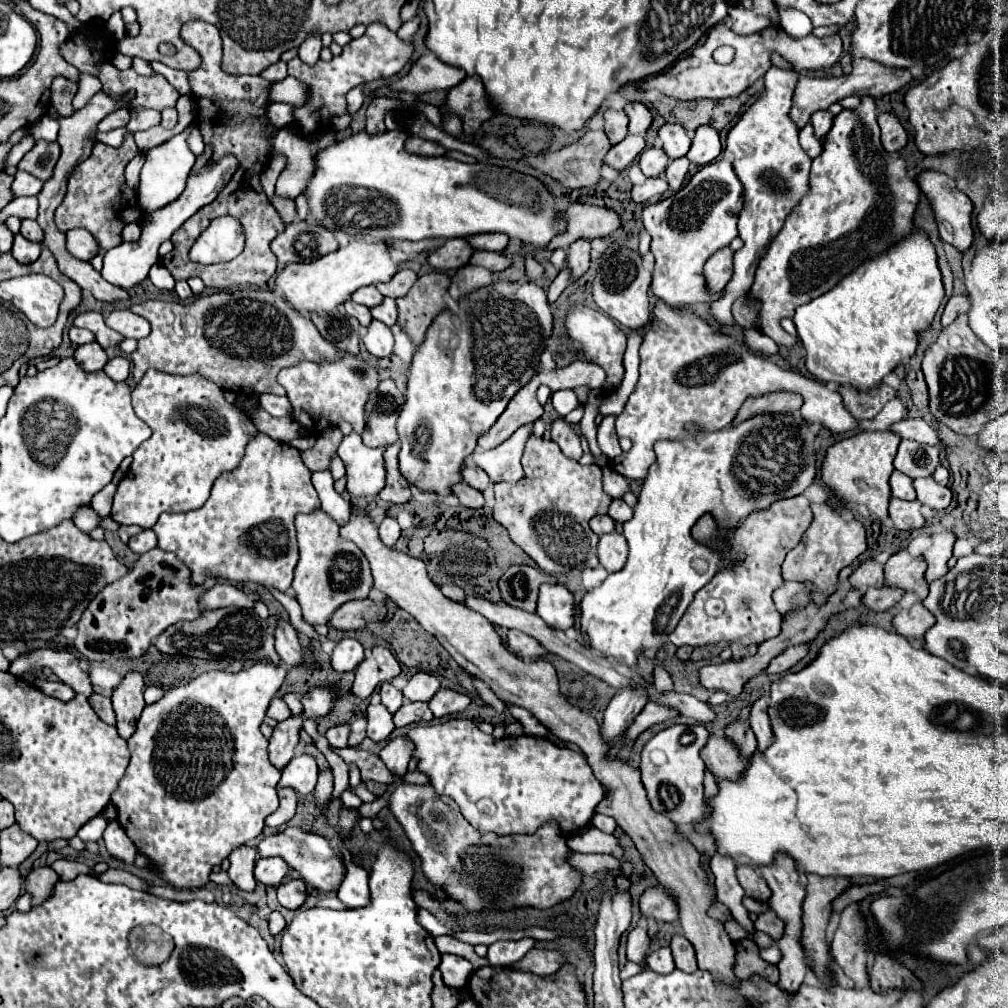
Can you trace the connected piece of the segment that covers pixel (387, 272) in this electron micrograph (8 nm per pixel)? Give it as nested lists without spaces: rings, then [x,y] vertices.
[[[352,239],[346,247],[340,247],[326,257],[320,257],[312,263],[292,263],[276,279],[276,287],[284,293],[286,301],[296,309],[308,315],[310,311],[330,313],[336,305],[350,299],[350,295],[366,285],[376,285],[390,281],[398,271],[398,263],[390,259],[390,245],[386,241],[364,241]]]

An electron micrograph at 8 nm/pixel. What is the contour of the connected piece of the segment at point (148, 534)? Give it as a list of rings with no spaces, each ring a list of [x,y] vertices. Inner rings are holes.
[[[145,529],[134,535],[134,542],[128,542],[129,548],[138,555],[156,547],[156,533],[152,529]]]

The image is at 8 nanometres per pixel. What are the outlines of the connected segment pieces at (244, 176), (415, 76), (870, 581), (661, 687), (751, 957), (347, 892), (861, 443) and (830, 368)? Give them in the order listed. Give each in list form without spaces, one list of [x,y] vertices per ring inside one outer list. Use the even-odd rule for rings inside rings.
[[[188,21],[182,27],[180,33],[182,41],[196,49],[202,57],[202,63],[198,69],[188,73],[192,97],[196,101],[196,127],[200,129],[202,137],[206,143],[212,143],[214,147],[214,157],[224,157],[228,153],[236,155],[240,159],[240,167],[230,179],[230,183],[220,191],[220,197],[216,197],[214,203],[206,205],[204,209],[196,211],[174,235],[174,251],[168,253],[166,257],[160,259],[160,263],[172,273],[176,281],[180,279],[190,279],[190,277],[200,277],[206,287],[210,289],[228,289],[234,285],[254,285],[262,287],[268,283],[268,279],[276,273],[276,257],[270,249],[270,243],[276,235],[284,231],[284,223],[280,221],[276,209],[270,205],[266,193],[260,187],[260,173],[264,171],[266,163],[270,161],[270,147],[272,143],[268,141],[270,135],[278,131],[266,117],[268,105],[270,105],[270,89],[274,81],[266,81],[264,77],[252,77],[252,75],[242,75],[242,77],[232,77],[222,71],[222,39],[220,31],[204,21]],[[220,215],[232,215],[240,221],[244,227],[246,235],[246,245],[244,251],[228,263],[218,263],[218,265],[200,265],[188,259],[188,251],[194,245],[196,237],[210,225]]]
[[[426,53],[412,65],[406,77],[389,85],[391,89],[412,91],[415,95],[421,95],[434,89],[452,89],[464,77],[464,71],[454,69],[452,65],[444,65],[434,53]]]
[[[864,561],[852,575],[850,585],[854,589],[860,587],[882,587],[884,585],[884,567],[876,561]]]
[[[658,667],[654,671],[654,681],[656,681],[654,687],[658,689],[658,693],[666,693],[666,691],[672,689],[672,679],[670,679],[670,675],[662,667]]]
[[[742,939],[738,949],[736,949],[736,965],[734,965],[734,973],[738,979],[750,979],[754,975],[760,975],[764,979],[768,979],[770,983],[778,981],[778,973],[776,967],[766,963],[764,959],[760,959],[758,955],[758,947],[748,941]]]
[[[350,863],[346,877],[338,889],[338,899],[350,907],[366,907],[370,905],[370,887],[368,887],[368,873]]]
[[[864,431],[850,439],[844,439],[828,449],[828,455],[822,463],[822,479],[834,493],[850,503],[852,499],[864,503],[880,521],[888,519],[888,501],[890,501],[890,473],[894,471],[894,457],[898,451],[900,435],[894,431]]]
[[[914,229],[884,253],[860,263],[828,293],[796,309],[794,325],[806,349],[808,371],[824,383],[834,381],[838,385],[852,385],[862,391],[876,387],[884,375],[894,371],[902,357],[914,355],[918,347],[918,335],[930,327],[942,299],[944,283],[938,269],[934,245],[924,231]]]

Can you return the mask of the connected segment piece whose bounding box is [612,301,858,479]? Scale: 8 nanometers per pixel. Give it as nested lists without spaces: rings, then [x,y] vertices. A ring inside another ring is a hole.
[[[658,301],[652,325],[640,345],[640,379],[624,411],[616,417],[616,433],[618,437],[628,437],[632,449],[616,457],[612,465],[626,479],[644,479],[656,461],[654,443],[658,439],[672,441],[684,437],[686,423],[698,423],[708,431],[724,429],[734,421],[746,397],[768,391],[800,393],[804,399],[802,417],[834,433],[850,431],[858,425],[846,411],[840,393],[830,391],[824,383],[784,369],[770,361],[770,357],[750,351],[744,341],[716,331],[690,309],[678,309]]]

